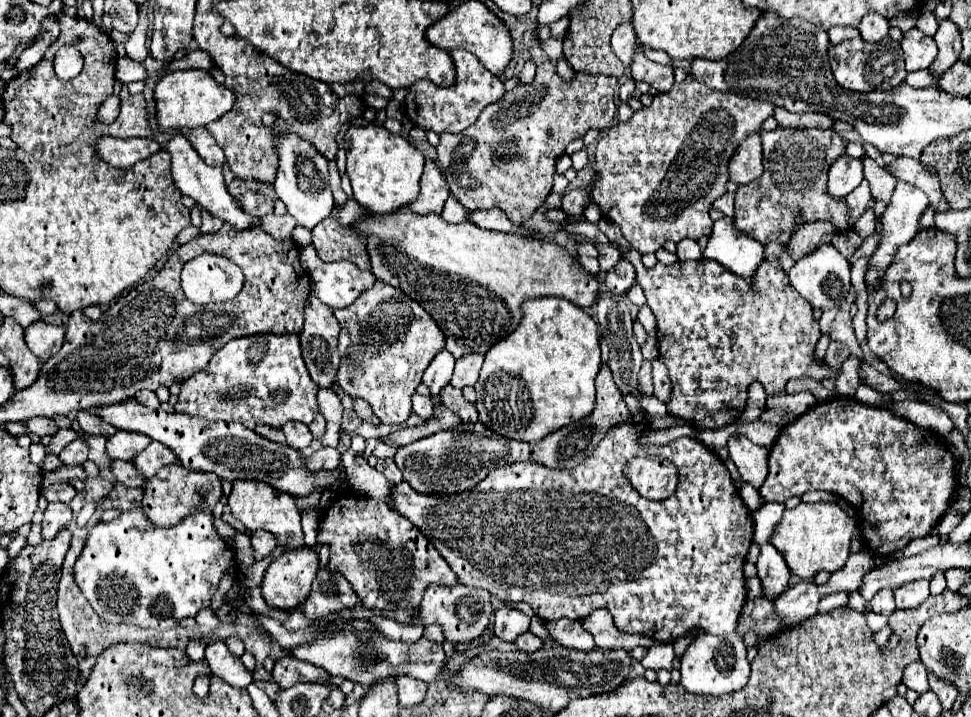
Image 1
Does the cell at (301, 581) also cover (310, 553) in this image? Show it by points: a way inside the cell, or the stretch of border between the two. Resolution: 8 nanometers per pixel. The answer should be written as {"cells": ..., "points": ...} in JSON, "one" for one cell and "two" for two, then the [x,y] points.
{"cells":"one","points":[[304,577]]}

